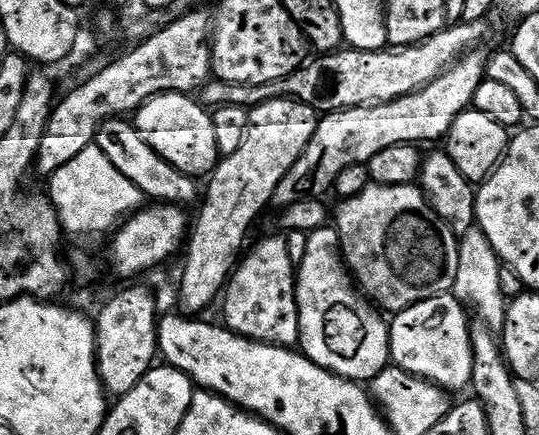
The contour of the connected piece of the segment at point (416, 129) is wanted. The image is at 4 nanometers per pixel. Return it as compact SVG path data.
M469 52L463 58L457 58L429 86L423 86L421 90L396 98L393 102L377 102L325 113L317 121L310 144L306 144L294 168L290 168L282 184L278 184L272 202L287 206L298 199L327 195L327 190L335 187L342 168L350 168L350 164L358 162L366 164L378 156L382 148L390 148L390 144L425 144L436 142L439 138L440 141L447 139L454 120L472 106L474 92L478 92L484 83L488 58L476 53L480 52Z

